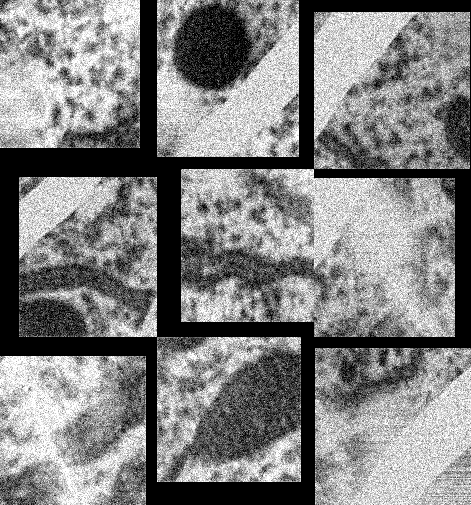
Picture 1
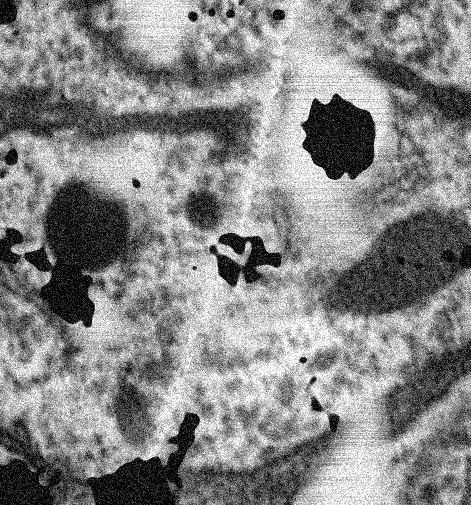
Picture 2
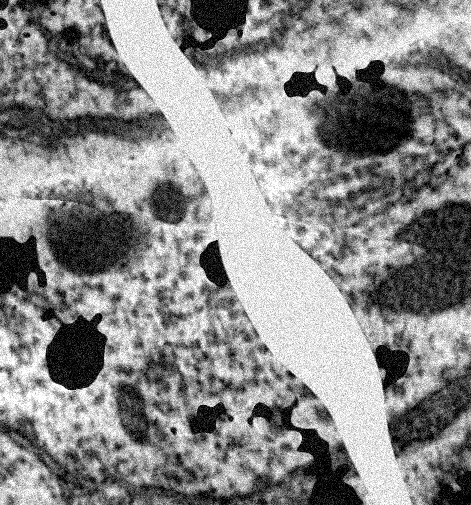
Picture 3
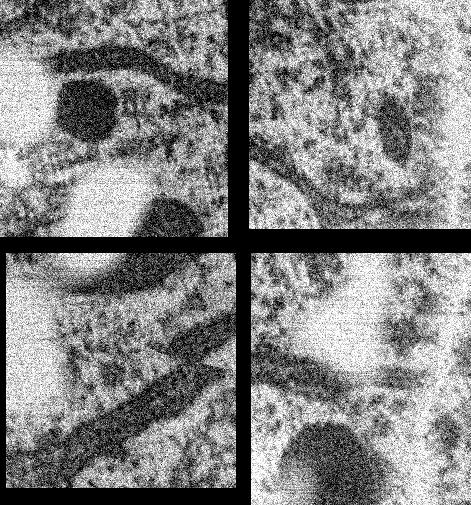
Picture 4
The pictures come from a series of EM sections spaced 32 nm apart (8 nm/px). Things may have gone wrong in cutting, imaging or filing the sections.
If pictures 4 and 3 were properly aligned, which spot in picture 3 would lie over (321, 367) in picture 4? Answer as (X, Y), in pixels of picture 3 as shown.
(37, 116)

